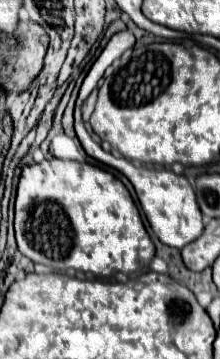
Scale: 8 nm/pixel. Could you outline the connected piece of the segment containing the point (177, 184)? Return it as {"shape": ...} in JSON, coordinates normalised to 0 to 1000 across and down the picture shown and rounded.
{"shape":[[[368,326],[341,331],[341,365],[350,365],[350,382],[359,382],[359,393],[405,437],[423,437],[432,448],[450,448],[486,465],[550,476],[595,504],[595,515],[614,521],[623,554],[641,565],[641,582],[650,582],[695,649],[723,660],[723,671],[741,682],[823,694],[823,688],[859,682],[868,671],[886,671],[923,649],[923,599],[914,599],[905,571],[886,560],[886,532],[832,487],[795,487],[777,476],[777,462],[664,460],[623,443],[568,443],[559,435],[523,435],[514,426],[468,421],[459,404],[432,398],[414,387],[414,376],[386,365]]]}

